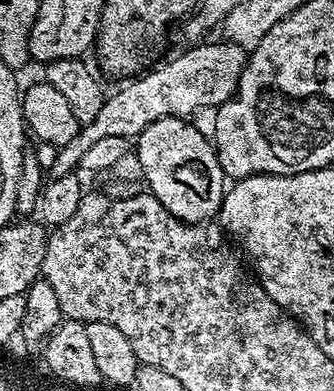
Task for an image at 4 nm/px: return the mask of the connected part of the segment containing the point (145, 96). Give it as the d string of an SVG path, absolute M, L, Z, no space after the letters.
M209 41L190 45L187 48L190 50L175 55L162 66L146 69L140 76L126 81L122 90L115 91L113 95L110 93L95 118L81 127L85 132L85 147L91 148L91 144L104 140L106 136L135 140L143 128L147 128L147 124L155 124L155 120L188 119L199 108L219 107L231 98L237 91L245 67L246 51L233 42Z

